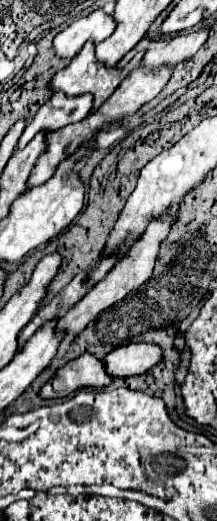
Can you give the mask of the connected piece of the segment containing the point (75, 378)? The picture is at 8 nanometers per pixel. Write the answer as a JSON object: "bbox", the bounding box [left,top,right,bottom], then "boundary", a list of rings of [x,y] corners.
{"bbox":[42,354,114,398],"boundary":[[[82,354],[76,360],[62,366],[56,376],[42,386],[42,398],[66,398],[68,394],[80,388],[104,388],[110,386],[114,378],[106,372],[102,360],[96,360],[92,354]]]}

